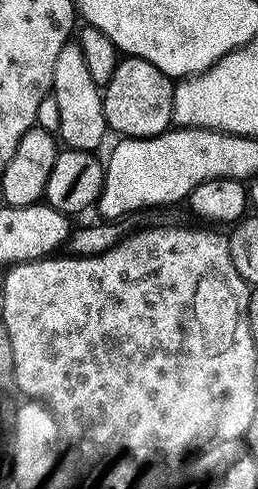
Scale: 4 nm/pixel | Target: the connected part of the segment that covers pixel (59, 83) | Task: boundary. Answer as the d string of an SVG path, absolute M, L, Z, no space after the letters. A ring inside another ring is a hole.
M68 41L61 48L57 64L53 64L51 94L57 100L57 112L61 115L57 131L58 141L68 150L98 151L103 137L108 137L109 134L103 111L103 95L93 76L89 76L89 68L85 64L85 56L81 56L78 41Z

